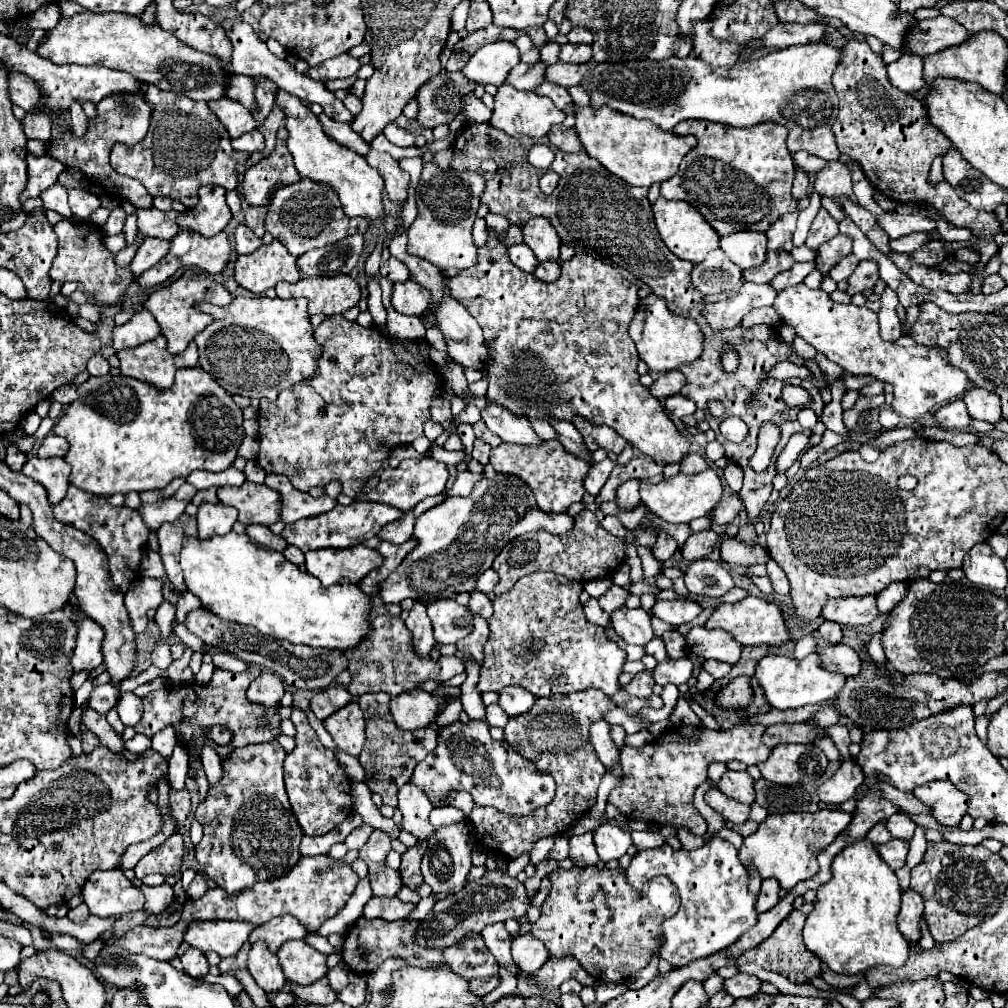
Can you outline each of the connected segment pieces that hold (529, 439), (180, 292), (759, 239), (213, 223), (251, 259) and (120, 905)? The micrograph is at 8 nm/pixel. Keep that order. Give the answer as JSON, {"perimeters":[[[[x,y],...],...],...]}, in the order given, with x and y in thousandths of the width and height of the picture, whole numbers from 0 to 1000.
{"perimeters":[[[[482,403],[478,407],[478,417],[500,438],[522,442],[534,442],[540,438],[522,415],[512,415],[510,411],[504,411],[504,407],[500,407],[498,403]]],[[[187,268],[169,284],[163,284],[163,286],[151,290],[147,294],[147,298],[143,300],[143,306],[155,315],[155,319],[159,319],[159,327],[161,327],[161,333],[167,337],[169,351],[179,351],[187,343],[187,339],[192,337],[192,333],[196,329],[200,329],[210,319],[210,315],[206,312],[198,312],[192,308],[194,300],[208,300],[208,302],[222,304],[222,302],[230,300],[230,294],[226,292],[226,288],[218,280],[210,278],[208,274],[194,272],[194,270]]],[[[746,228],[722,232],[714,236],[714,246],[736,268],[744,264],[754,264],[754,260],[758,260],[760,256],[760,232]]],[[[202,185],[198,188],[198,200],[187,212],[181,212],[179,226],[194,228],[202,234],[214,234],[230,218],[230,210],[224,202],[224,188],[218,185]]],[[[270,238],[268,242],[260,242],[250,252],[236,254],[232,266],[232,278],[240,286],[258,294],[280,278],[296,280],[300,274],[294,258],[296,256],[286,252],[286,248],[278,238]]],[[[115,861],[95,863],[95,867],[87,871],[87,877],[83,877],[81,889],[89,907],[99,911],[111,911],[143,901],[141,883]]]]}

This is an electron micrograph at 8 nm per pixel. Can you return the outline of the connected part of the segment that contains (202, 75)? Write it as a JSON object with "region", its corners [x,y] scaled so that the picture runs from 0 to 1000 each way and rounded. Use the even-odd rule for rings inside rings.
{"region":[[[79,12],[71,18],[62,18],[60,24],[48,32],[48,40],[40,44],[36,52],[54,63],[99,63],[121,69],[131,73],[137,81],[153,83],[161,89],[204,101],[222,97],[230,75],[216,56],[187,46],[157,24],[147,26],[139,20],[139,16],[121,12]]]}

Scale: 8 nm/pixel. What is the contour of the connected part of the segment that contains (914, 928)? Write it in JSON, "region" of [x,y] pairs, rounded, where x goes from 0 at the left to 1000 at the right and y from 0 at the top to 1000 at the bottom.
{"region":[[[905,881],[895,885],[895,899],[893,899],[893,905],[891,905],[891,921],[903,935],[913,933],[911,913],[915,909],[915,905],[917,905],[915,889]]]}

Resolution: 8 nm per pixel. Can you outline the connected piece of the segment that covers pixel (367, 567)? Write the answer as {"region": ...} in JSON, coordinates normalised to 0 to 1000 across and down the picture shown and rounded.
{"region":[[[361,540],[347,546],[308,546],[302,552],[306,569],[313,571],[321,581],[335,579],[339,573],[353,581],[367,565],[381,558],[377,548]]]}

